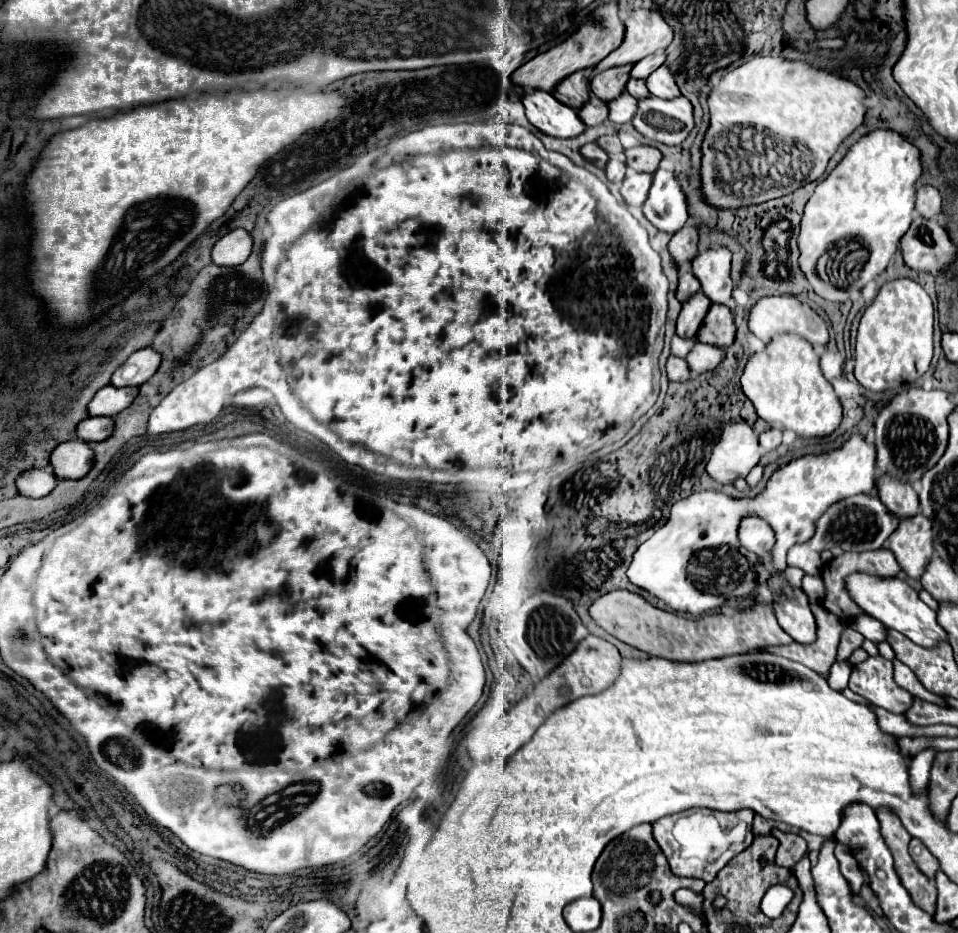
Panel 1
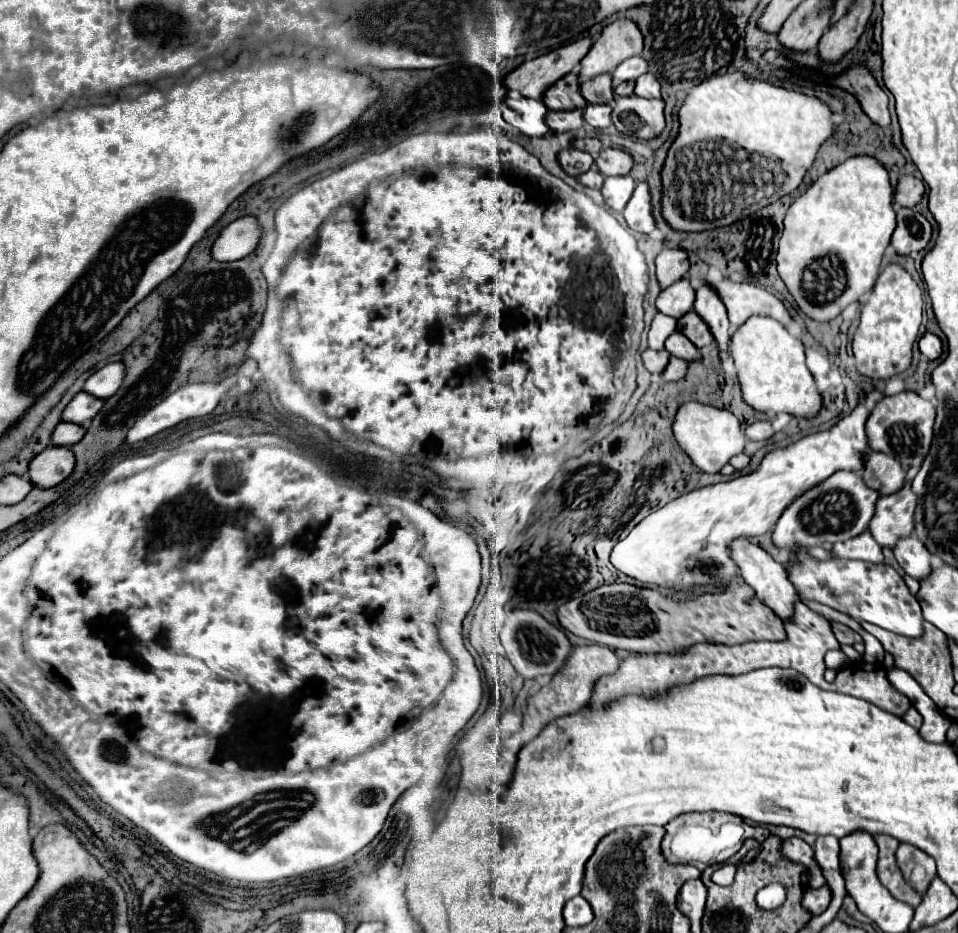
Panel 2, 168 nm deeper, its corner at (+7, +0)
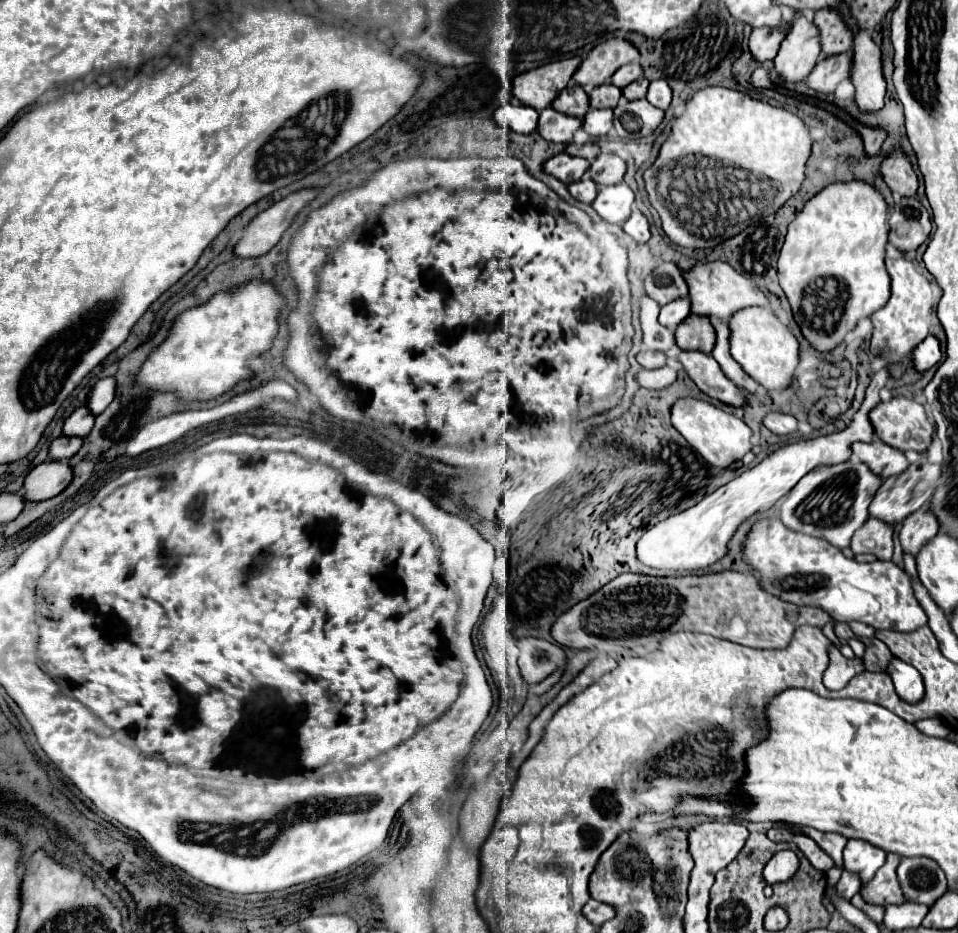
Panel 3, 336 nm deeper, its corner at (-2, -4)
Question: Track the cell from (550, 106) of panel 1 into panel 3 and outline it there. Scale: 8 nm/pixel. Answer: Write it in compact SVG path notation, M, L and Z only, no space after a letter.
M503 104L495 112L495 122L503 126L505 130L521 132L521 134L531 134L535 132L535 122L537 122L537 110L531 110L529 106L521 104Z

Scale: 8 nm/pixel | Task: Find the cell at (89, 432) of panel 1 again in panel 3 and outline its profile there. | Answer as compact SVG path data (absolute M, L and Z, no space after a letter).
M55 438L49 446L49 458L51 460L69 460L71 456L75 456L75 452L81 448L83 440L81 438Z

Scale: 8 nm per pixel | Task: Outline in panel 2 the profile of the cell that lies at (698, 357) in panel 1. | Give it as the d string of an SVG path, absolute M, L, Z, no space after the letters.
M672 356L670 358L670 362L668 362L668 366L666 366L666 370L664 370L664 374L662 374L662 378L664 380L680 380L680 378L684 378L686 376L686 372L688 372L688 360L682 360L682 358L676 358L676 356Z

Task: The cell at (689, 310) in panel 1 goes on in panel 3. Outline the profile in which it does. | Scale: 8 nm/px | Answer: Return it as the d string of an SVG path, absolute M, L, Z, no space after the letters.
M681 352L679 362L697 384L697 388L707 396L717 398L733 408L743 408L747 404L745 394L723 374L723 370L719 370L719 364L709 354Z

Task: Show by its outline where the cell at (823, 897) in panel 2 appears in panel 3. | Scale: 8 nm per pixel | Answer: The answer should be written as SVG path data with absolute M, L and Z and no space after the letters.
M843 870L843 876L841 876L839 884L837 884L837 894L843 896L843 898L847 898L847 900L851 900L851 896L859 892L859 886L861 886L859 874Z

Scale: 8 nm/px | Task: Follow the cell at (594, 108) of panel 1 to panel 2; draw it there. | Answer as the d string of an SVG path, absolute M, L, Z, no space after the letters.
M550 110L546 114L546 122L552 132L568 132L578 130L584 126L584 112L582 110L566 110L566 112L554 112Z

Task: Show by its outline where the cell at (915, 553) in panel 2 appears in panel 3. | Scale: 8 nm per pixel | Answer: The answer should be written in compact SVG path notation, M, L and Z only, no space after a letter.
M925 504L915 514L909 514L901 524L899 540L903 550L915 556L921 550L921 546L927 544L937 534L937 530L939 530L939 520L931 512L929 504Z

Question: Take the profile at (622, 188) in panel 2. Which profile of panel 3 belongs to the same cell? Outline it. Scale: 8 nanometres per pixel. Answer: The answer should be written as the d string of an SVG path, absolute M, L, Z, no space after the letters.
M621 182L615 186L599 186L597 198L593 200L591 206L605 222L623 224L631 214L633 200L635 194L625 182Z

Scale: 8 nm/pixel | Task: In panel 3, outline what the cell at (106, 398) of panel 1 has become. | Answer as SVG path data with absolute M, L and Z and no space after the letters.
M85 406L77 408L67 420L65 420L65 426L63 426L63 436L77 436L77 438L85 438L91 428L93 428L93 420L95 416L89 414L89 410Z

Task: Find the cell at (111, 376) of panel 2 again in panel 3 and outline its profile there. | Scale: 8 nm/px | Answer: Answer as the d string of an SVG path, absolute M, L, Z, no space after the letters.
M103 378L103 380L97 380L89 392L89 398L87 398L87 408L93 416L99 416L113 400L115 396L115 380L113 378Z

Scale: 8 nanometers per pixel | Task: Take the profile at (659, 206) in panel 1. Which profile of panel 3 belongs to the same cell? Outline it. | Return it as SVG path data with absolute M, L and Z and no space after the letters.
M637 208L631 212L629 220L623 224L623 232L629 234L635 242L641 242L641 244L645 244L645 242L651 238L647 218L645 218Z

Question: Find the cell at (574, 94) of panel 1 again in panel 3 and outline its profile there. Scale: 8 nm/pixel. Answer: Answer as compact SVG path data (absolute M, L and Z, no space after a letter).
M571 80L567 84L567 88L553 100L551 106L557 112L563 112L567 116L575 116L581 120L589 110L589 96L583 92L583 88L579 88L579 84L575 84Z

